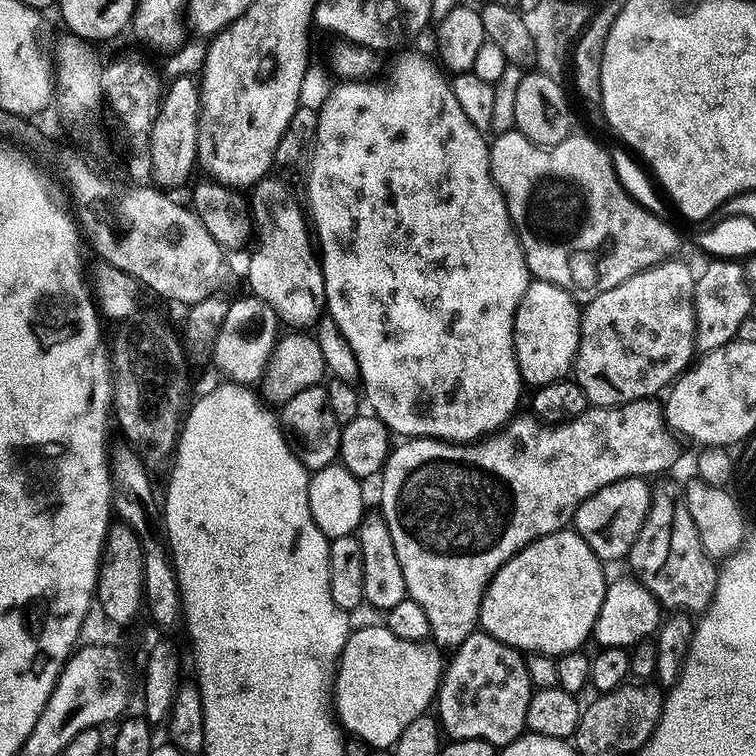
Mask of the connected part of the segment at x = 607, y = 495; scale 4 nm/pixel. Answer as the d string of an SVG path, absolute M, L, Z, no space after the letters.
M631 476L610 482L610 486L602 486L602 490L590 494L590 498L586 498L578 506L574 517L574 531L583 538L586 546L590 546L592 553L601 562L623 561L634 546L634 538L642 528L651 498L652 488L645 477Z

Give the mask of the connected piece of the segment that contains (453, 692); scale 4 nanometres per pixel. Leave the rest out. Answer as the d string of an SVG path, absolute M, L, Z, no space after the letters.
M477 630L451 656L434 704L443 735L453 740L478 738L497 746L512 744L525 735L526 706L530 706L534 689L528 661L520 649L498 642L489 632Z

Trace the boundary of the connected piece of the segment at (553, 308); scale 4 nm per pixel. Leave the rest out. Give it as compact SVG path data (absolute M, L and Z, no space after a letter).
M533 279L528 285L526 294L522 294L522 302L518 302L518 310L514 317L514 346L516 347L516 361L520 371L520 379L525 385L539 386L549 384L555 380L565 379L573 371L580 337L581 305L566 290L557 284L545 280Z

